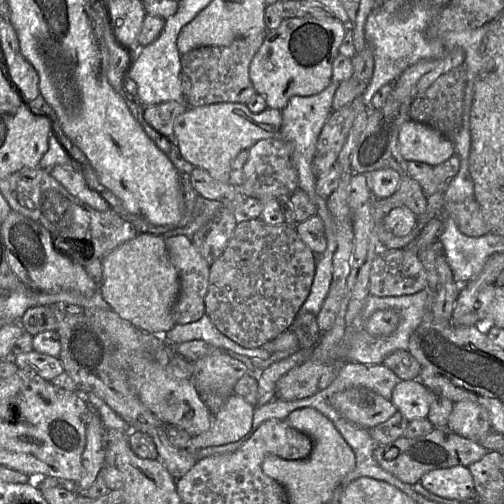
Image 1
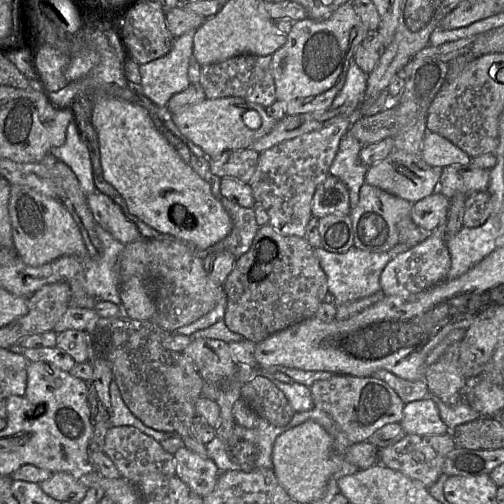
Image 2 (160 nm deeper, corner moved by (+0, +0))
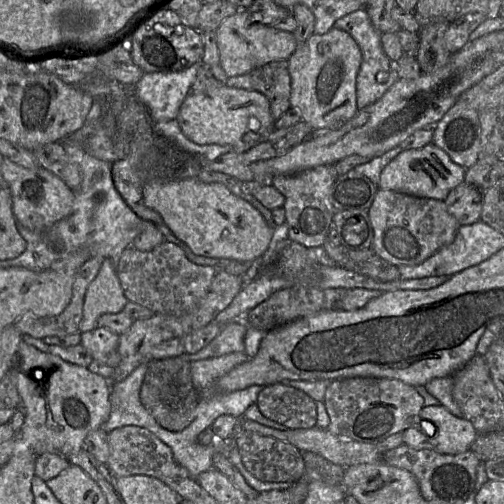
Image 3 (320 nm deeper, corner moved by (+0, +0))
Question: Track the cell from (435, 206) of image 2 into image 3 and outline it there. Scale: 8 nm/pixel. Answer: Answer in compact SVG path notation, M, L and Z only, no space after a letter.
M462 183L449 192L444 202L448 212L460 225L468 225L480 221L483 198L482 190Z

